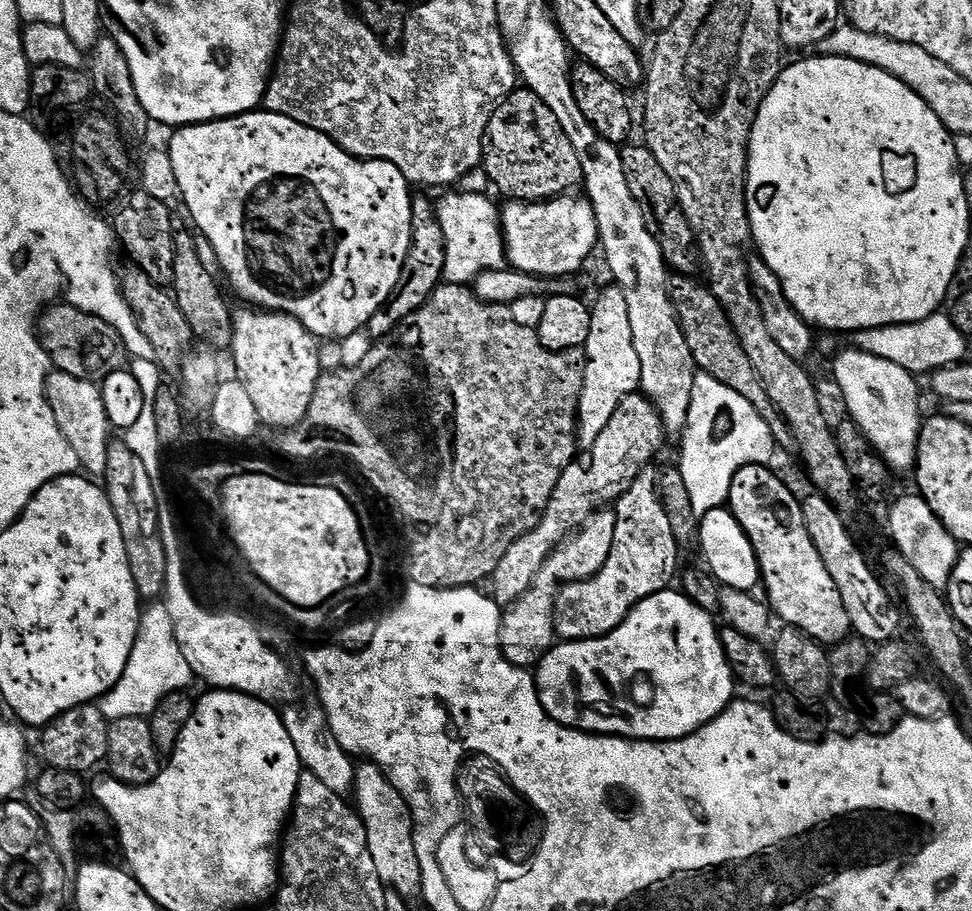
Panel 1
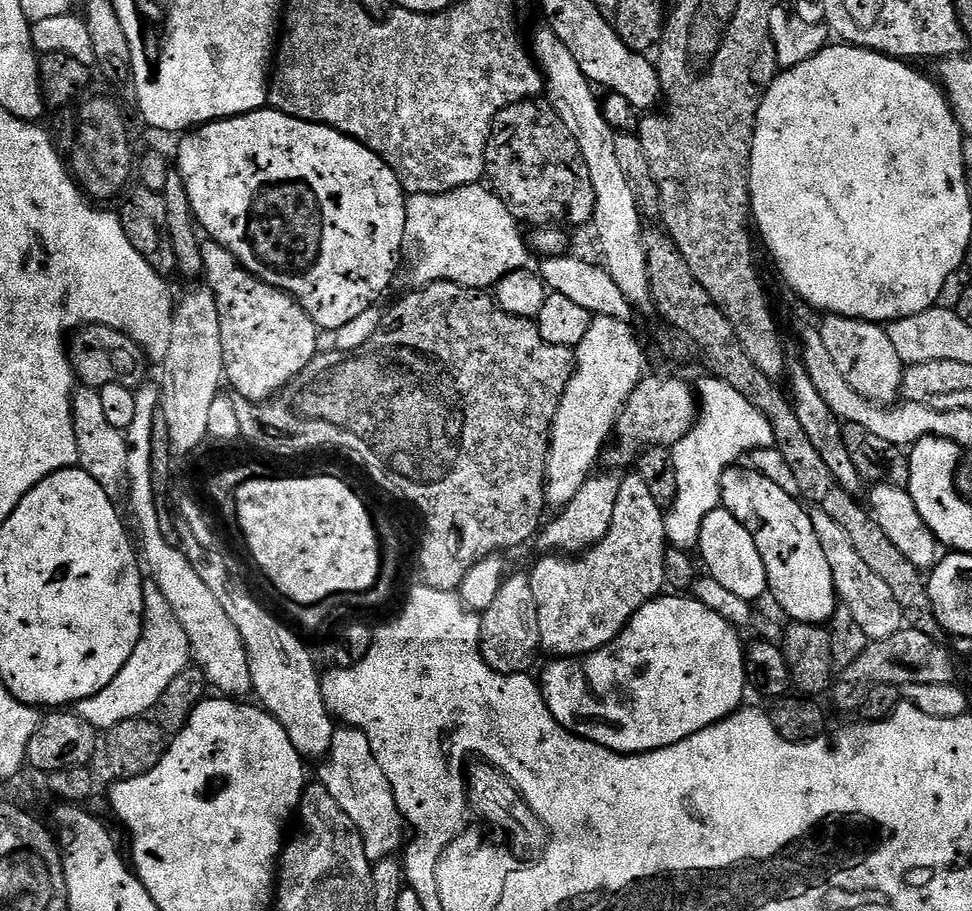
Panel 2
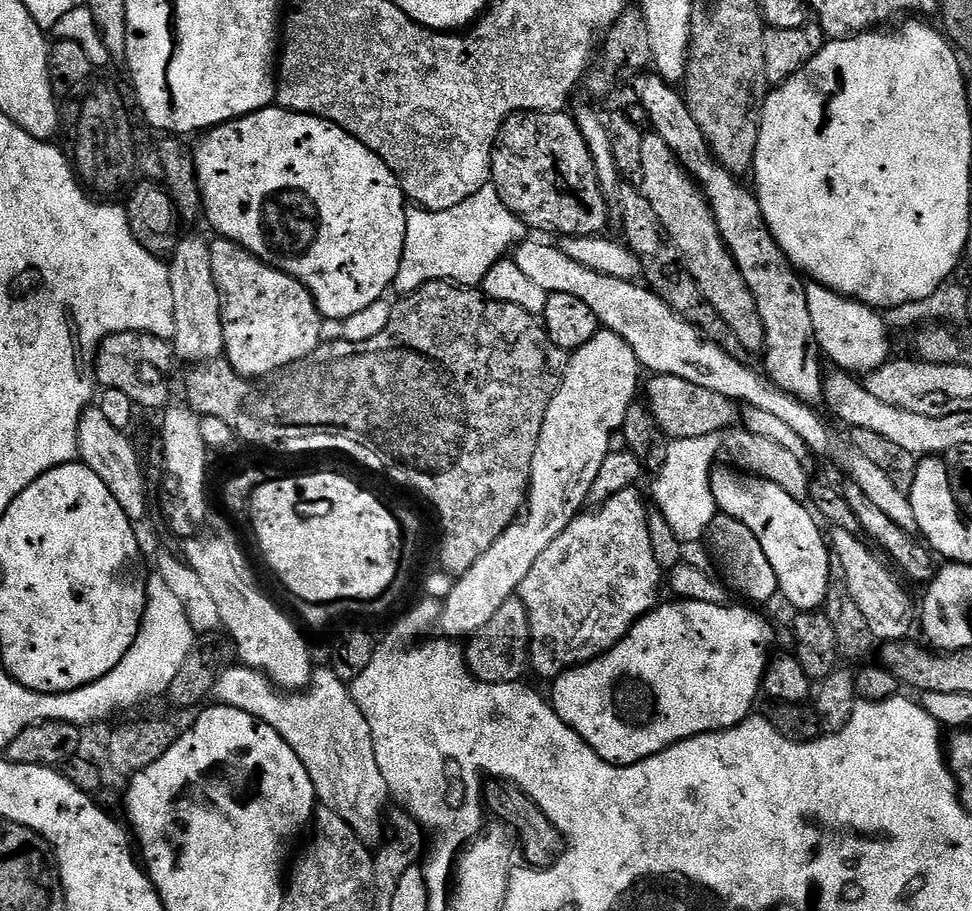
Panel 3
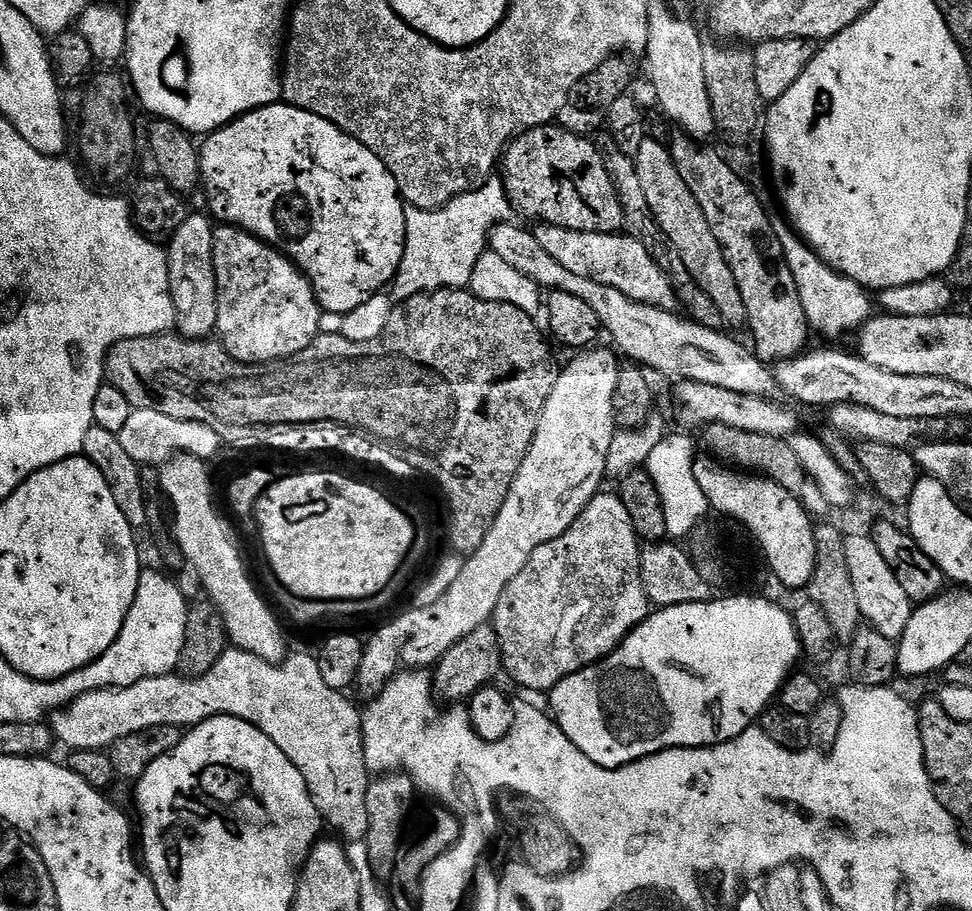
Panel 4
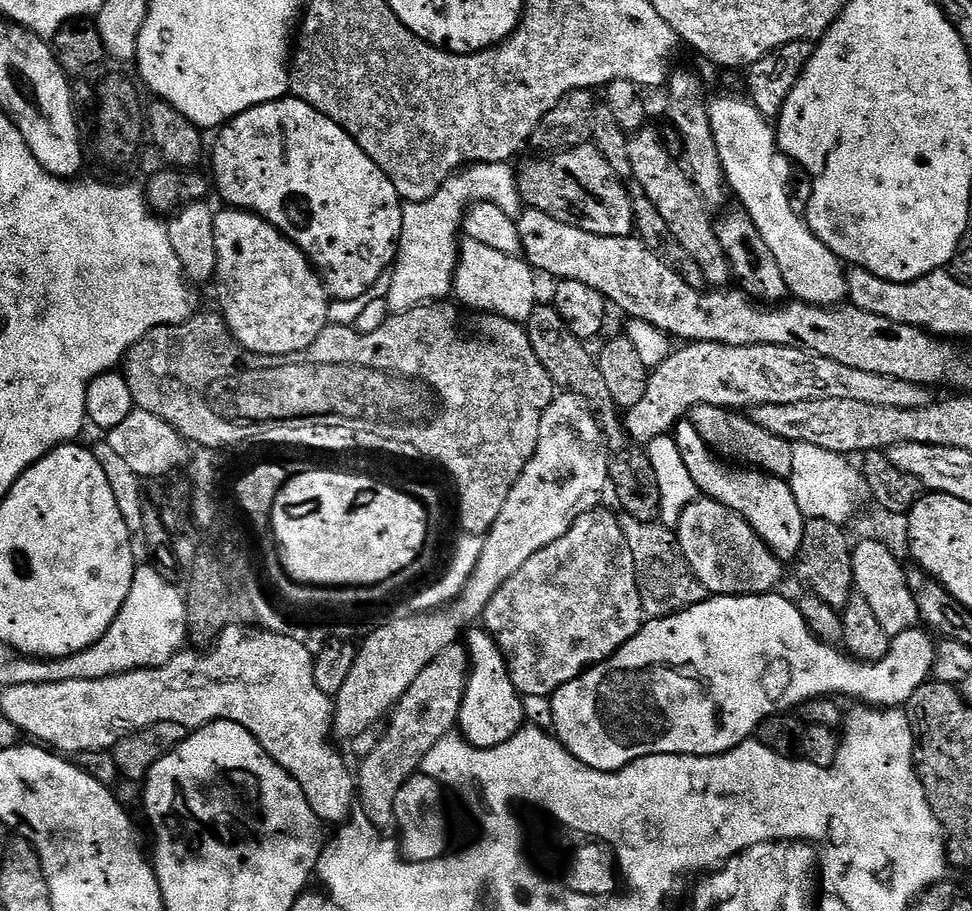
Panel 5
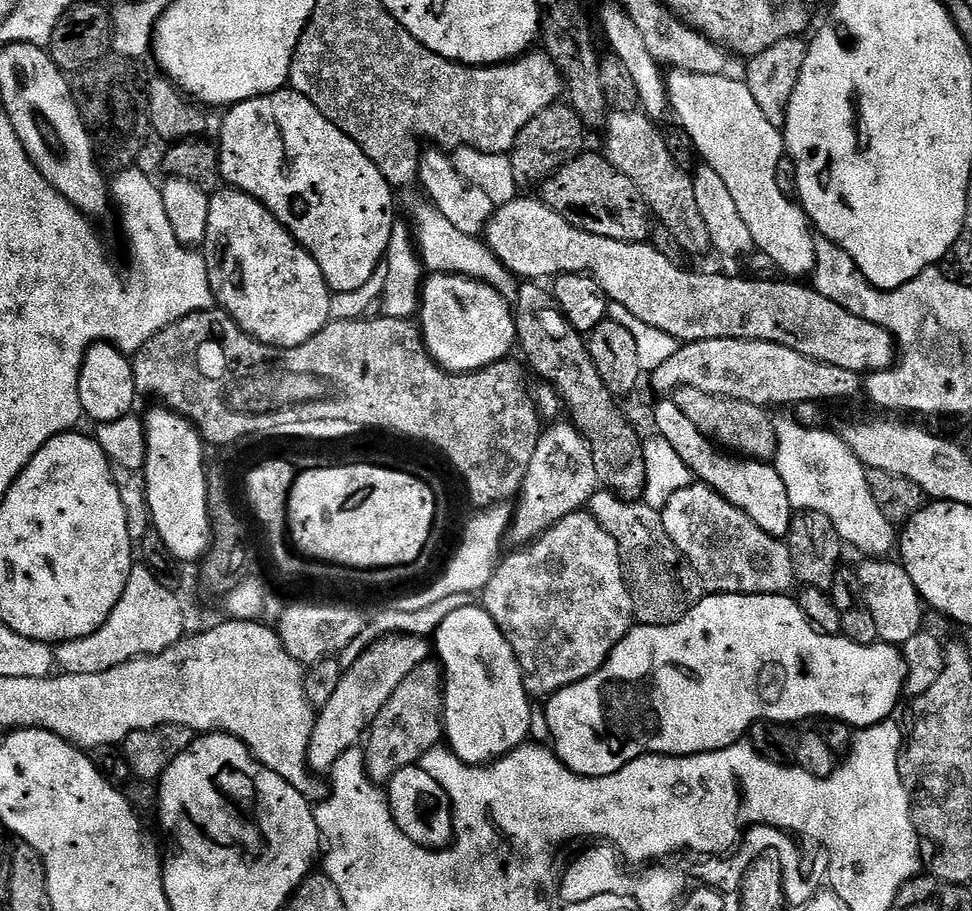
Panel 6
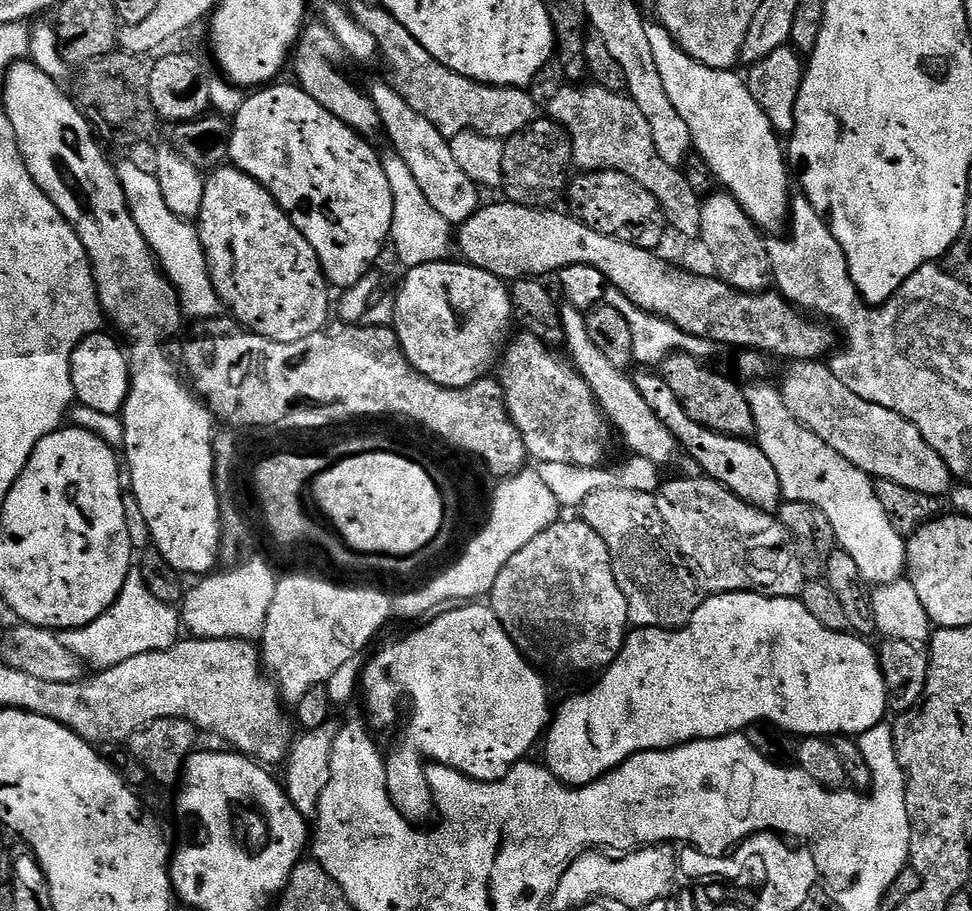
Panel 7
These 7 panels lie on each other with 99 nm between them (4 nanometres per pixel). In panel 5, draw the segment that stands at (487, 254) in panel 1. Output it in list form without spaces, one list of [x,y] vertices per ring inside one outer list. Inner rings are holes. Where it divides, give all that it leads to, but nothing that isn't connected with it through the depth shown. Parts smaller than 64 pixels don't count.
[[[511,163],[502,164],[473,164],[452,176],[444,183],[445,194],[437,194],[426,198],[421,204],[415,205],[416,220],[420,224],[412,224],[412,212],[405,210],[402,214],[402,234],[400,243],[396,246],[396,259],[391,267],[393,278],[391,279],[390,292],[387,296],[388,311],[395,314],[405,312],[411,308],[417,308],[419,304],[440,302],[453,295],[452,279],[456,276],[456,261],[458,259],[458,239],[462,232],[464,214],[473,204],[493,204],[498,206],[507,216],[519,217],[522,211],[520,188],[516,184],[518,175]]]

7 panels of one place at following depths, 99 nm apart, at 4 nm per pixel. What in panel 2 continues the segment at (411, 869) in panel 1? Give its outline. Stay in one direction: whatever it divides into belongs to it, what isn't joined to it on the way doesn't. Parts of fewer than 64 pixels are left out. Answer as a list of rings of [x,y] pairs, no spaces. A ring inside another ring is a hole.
[[[341,727],[334,734],[332,749],[328,751],[322,767],[324,769],[318,776],[319,783],[324,784],[326,790],[330,790],[330,795],[334,797],[334,802],[338,802],[338,806],[342,806],[342,810],[346,810],[346,814],[350,814],[350,822],[354,822],[354,826],[362,838],[366,858],[373,862],[393,859],[406,844],[404,815],[398,810],[398,802],[394,798],[390,778],[386,778],[386,774],[382,774],[382,766],[378,766],[378,758],[374,758],[374,750],[370,750],[370,742],[366,738],[366,734],[362,734],[358,728]]]

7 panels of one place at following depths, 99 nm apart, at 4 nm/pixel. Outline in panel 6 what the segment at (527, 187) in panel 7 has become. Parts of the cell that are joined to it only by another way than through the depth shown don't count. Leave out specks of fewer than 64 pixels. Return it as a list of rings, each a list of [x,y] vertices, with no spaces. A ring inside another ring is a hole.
[[[557,102],[546,106],[526,126],[522,126],[522,134],[514,142],[512,151],[512,169],[517,185],[536,184],[548,179],[553,172],[566,166],[585,151],[584,132],[586,125],[582,117],[567,102]]]

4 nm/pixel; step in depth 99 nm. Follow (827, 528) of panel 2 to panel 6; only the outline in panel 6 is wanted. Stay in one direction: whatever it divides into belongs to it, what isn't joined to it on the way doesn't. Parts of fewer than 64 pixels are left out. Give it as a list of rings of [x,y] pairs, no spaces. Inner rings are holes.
[[[868,558],[863,561],[864,565],[859,565],[858,571],[862,582],[862,594],[866,598],[866,606],[870,606],[870,614],[874,614],[874,622],[878,626],[880,640],[893,646],[902,646],[925,627],[924,612],[926,613],[926,605],[920,599],[914,582],[910,582],[910,574],[906,574],[903,564],[899,562],[891,564],[890,561],[891,559],[888,558]]]

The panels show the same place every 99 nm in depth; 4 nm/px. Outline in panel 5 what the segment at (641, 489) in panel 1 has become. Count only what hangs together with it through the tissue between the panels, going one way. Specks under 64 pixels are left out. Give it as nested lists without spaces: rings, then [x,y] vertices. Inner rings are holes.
[[[598,507],[592,512],[582,514],[578,518],[578,522],[574,522],[574,526],[570,526],[570,530],[566,530],[566,534],[562,534],[562,538],[558,538],[558,542],[550,542],[550,546],[538,550],[538,554],[533,554],[518,569],[518,574],[506,578],[506,582],[502,582],[502,590],[498,590],[494,594],[494,598],[490,598],[490,606],[486,606],[482,617],[483,627],[494,638],[494,642],[504,655],[504,661],[508,664],[510,678],[514,682],[514,686],[520,691],[521,697],[551,697],[552,693],[557,692],[562,686],[566,686],[566,682],[578,678],[583,672],[593,668],[595,664],[601,664],[602,661],[611,658],[621,646],[626,642],[630,642],[630,638],[634,638],[634,634],[638,634],[646,623],[642,598],[638,594],[638,582],[636,581],[636,571],[634,570],[634,554],[630,554],[630,546],[626,543],[626,534],[622,534],[622,526],[617,513],[604,511],[603,507]]]

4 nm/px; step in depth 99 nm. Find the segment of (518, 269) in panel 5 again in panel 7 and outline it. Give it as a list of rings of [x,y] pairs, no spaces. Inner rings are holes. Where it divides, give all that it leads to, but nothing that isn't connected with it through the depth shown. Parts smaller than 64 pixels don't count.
[[[388,150],[383,153],[382,159],[386,170],[386,182],[390,182],[390,194],[393,198],[390,248],[396,251],[396,256],[404,263],[405,269],[436,264],[439,260],[449,259],[450,253],[448,251],[453,251],[454,248],[453,225],[448,224],[446,218],[442,218],[442,214],[438,214],[438,210],[434,210],[434,206],[430,206],[430,202],[426,202],[426,194],[422,194],[422,190],[418,190],[418,181],[414,179],[414,173],[410,171],[410,166],[406,166],[406,162],[402,162],[399,154]]]

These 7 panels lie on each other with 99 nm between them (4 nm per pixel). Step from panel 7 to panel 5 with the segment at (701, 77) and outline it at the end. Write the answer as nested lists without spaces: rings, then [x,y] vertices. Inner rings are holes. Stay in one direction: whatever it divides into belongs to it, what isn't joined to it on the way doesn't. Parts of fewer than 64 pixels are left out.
[[[720,96],[708,104],[708,114],[712,117],[714,142],[718,146],[718,158],[722,162],[724,179],[734,200],[739,207],[758,226],[758,234],[766,242],[770,254],[774,254],[782,270],[782,278],[786,278],[789,293],[795,299],[807,304],[823,304],[825,306],[840,306],[845,303],[848,295],[848,278],[845,265],[832,253],[826,245],[810,230],[807,219],[792,209],[792,200],[784,189],[784,180],[780,177],[780,168],[776,165],[778,145],[776,134],[769,117],[762,115],[747,98],[739,100],[736,96]]]

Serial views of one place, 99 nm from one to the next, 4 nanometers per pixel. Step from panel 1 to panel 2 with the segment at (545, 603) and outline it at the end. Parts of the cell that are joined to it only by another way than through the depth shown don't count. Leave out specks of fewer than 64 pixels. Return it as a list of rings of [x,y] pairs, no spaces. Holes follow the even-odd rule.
[[[593,474],[588,481],[574,494],[574,498],[557,516],[557,520],[549,519],[539,533],[538,541],[548,554],[583,554],[589,548],[600,544],[614,522],[614,506],[618,503],[618,490],[621,477],[600,476]],[[527,575],[505,579],[498,590],[498,598],[482,612],[480,652],[484,661],[502,676],[523,676],[531,673],[536,655],[541,655],[538,628],[538,602],[534,596],[531,579]]]

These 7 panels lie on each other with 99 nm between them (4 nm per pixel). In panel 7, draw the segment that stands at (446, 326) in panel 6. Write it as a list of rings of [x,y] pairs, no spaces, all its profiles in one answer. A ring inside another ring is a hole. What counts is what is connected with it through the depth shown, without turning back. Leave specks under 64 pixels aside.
[[[451,259],[439,260],[436,264],[427,264],[407,269],[404,281],[396,292],[394,303],[394,331],[404,356],[421,372],[427,380],[447,388],[465,388],[475,380],[485,379],[489,375],[488,367],[501,359],[509,339],[508,327],[513,327],[512,293],[509,285],[473,264],[459,262],[452,264]]]

